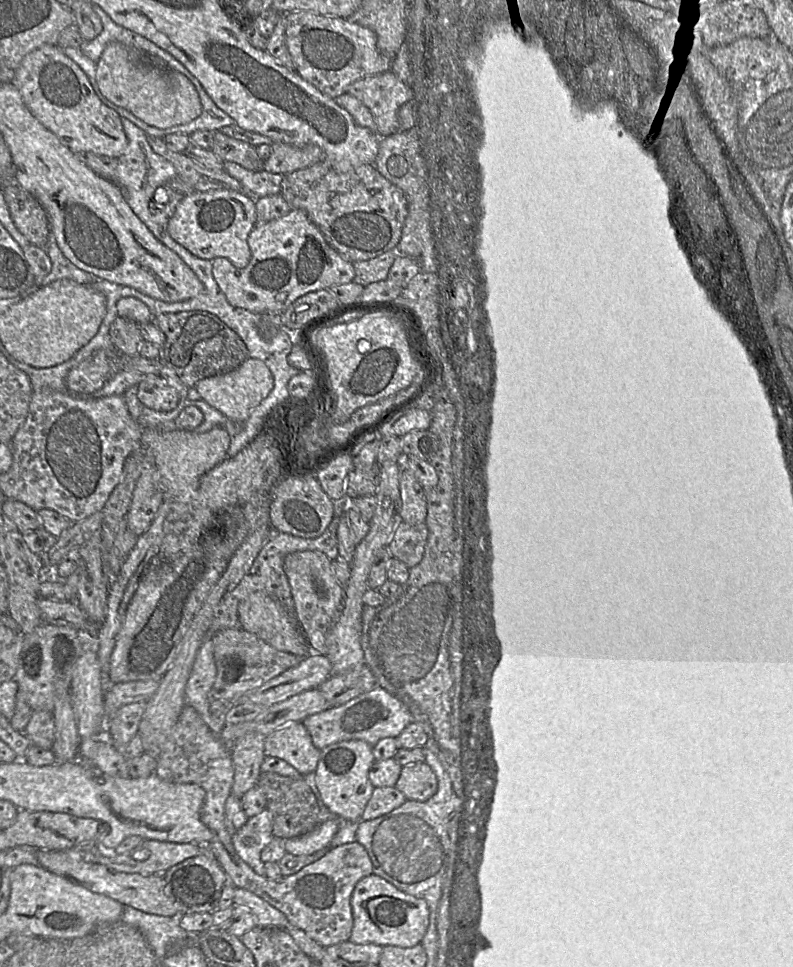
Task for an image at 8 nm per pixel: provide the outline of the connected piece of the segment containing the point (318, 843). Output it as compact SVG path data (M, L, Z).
M329 820L318 825L314 830L299 836L285 840L286 853L293 855L312 855L327 847L337 832L336 822Z

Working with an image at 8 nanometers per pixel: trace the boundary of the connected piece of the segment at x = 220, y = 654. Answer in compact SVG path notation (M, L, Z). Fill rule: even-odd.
M242 628L219 630L211 637L216 664L216 677L210 690L210 699L232 699L262 686L288 668L299 663L300 658L277 650L257 635Z

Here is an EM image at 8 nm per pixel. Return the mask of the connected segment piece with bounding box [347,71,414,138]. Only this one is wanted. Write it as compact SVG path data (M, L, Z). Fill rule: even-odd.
M392 71L360 79L348 87L347 93L370 110L379 138L399 130L398 111L404 103L414 99L413 90Z

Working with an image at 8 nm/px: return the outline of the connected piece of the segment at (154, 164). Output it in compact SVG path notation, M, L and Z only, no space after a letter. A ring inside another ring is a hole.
M123 117L122 126L130 142L130 147L126 147L126 155L123 158L118 158L115 184L122 190L123 196L133 212L148 227L152 234L166 247L178 253L188 265L189 260L193 259L186 254L186 248L171 238L167 230L170 218L173 216L178 203L185 195L166 189L168 197L166 204L157 205L153 201L156 189L160 186L165 186L177 177L177 171L171 162L152 150L148 143L148 135L143 130Z

